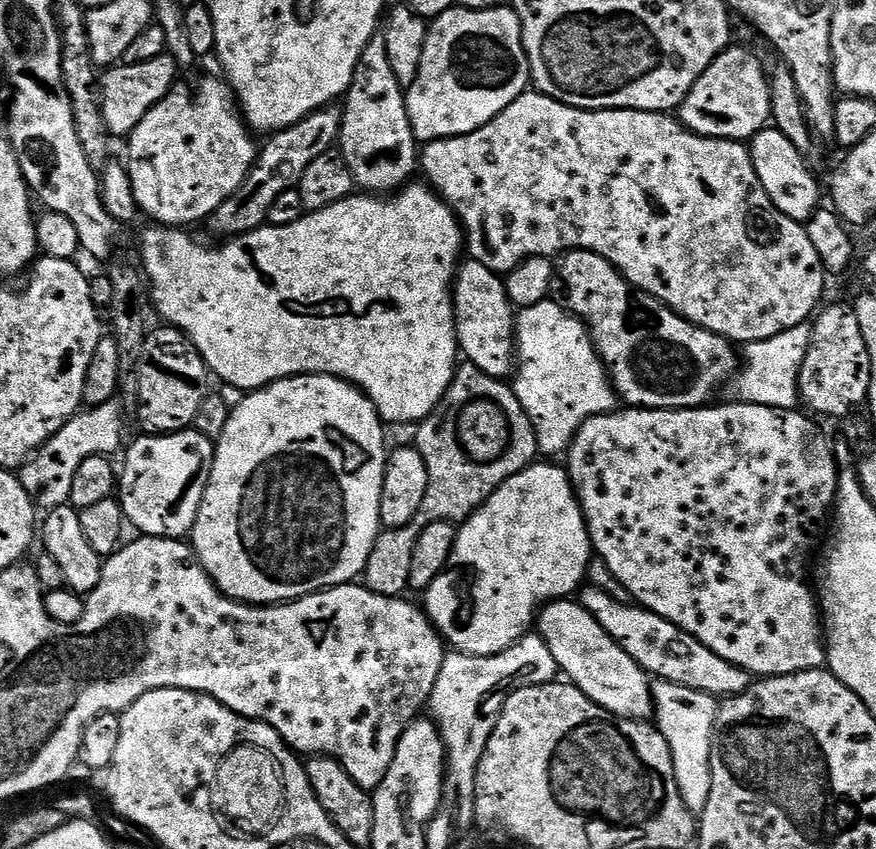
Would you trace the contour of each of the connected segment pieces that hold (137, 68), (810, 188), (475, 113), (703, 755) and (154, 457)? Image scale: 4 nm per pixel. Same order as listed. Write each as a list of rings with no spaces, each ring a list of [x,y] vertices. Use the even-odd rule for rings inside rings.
[[[167,54],[150,58],[150,62],[121,63],[119,66],[109,67],[105,71],[108,73],[101,75],[98,80],[107,131],[112,134],[117,132],[121,138],[133,132],[138,122],[142,122],[149,110],[177,83],[176,71],[178,65],[175,58]]]
[[[766,126],[758,134],[754,134],[750,143],[747,145],[750,158],[754,162],[754,174],[758,174],[758,182],[762,182],[762,190],[766,190],[766,194],[770,194],[770,202],[774,202],[774,206],[778,210],[782,210],[782,214],[786,214],[786,218],[807,222],[816,211],[820,200],[820,188],[816,185],[816,180],[812,177],[812,172],[808,169],[805,153],[798,150],[798,146],[794,146],[794,142],[790,142],[790,138],[786,138],[786,134],[782,134],[775,126]]]
[[[454,6],[431,21],[422,66],[418,78],[406,89],[408,117],[417,141],[444,140],[447,136],[465,136],[493,120],[510,102],[529,91],[528,55],[524,49],[522,26],[515,7],[474,10]]]
[[[656,680],[652,684],[652,702],[654,705],[654,724],[660,729],[662,738],[670,746],[674,762],[674,778],[682,794],[682,802],[694,813],[704,811],[710,798],[712,771],[710,770],[710,750],[712,749],[712,731],[716,721],[717,697],[699,692],[674,682]]]
[[[195,430],[169,432],[167,434],[140,434],[140,437],[123,453],[124,468],[118,472],[118,499],[124,511],[125,521],[145,536],[184,538],[189,535],[202,506],[202,494],[208,485],[212,463],[216,457],[213,440]]]

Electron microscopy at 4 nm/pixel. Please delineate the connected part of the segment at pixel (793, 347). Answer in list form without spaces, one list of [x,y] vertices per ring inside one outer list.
[[[805,322],[798,326],[794,326],[790,330],[786,330],[782,334],[778,334],[774,338],[756,340],[753,344],[747,345],[747,347],[743,349],[742,367],[738,372],[740,381],[736,384],[737,390],[740,391],[739,399],[745,404],[761,404],[762,406],[782,408],[785,410],[795,409],[800,394],[800,371],[802,370],[802,362],[806,358],[806,350],[810,346],[811,333],[811,323]]]

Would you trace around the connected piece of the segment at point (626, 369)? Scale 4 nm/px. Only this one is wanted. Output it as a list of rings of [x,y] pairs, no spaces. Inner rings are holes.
[[[565,252],[558,260],[558,276],[564,279],[564,288],[568,291],[567,307],[584,321],[596,352],[608,370],[612,387],[627,407],[698,408],[711,401],[708,399],[712,396],[712,388],[718,387],[732,371],[732,375],[737,371],[737,349],[725,336],[699,328],[667,308],[662,301],[632,287],[614,265],[606,262],[606,258],[593,252]]]

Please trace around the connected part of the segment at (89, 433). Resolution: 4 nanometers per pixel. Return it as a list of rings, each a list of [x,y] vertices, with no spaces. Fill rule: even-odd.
[[[111,399],[105,404],[77,412],[66,422],[66,426],[62,426],[62,430],[58,430],[58,434],[50,437],[19,469],[20,485],[24,487],[37,509],[65,507],[70,498],[70,485],[74,483],[74,473],[78,471],[78,466],[82,466],[86,458],[111,457],[112,452],[121,451],[120,439],[124,436],[124,416],[116,403],[115,399]]]

